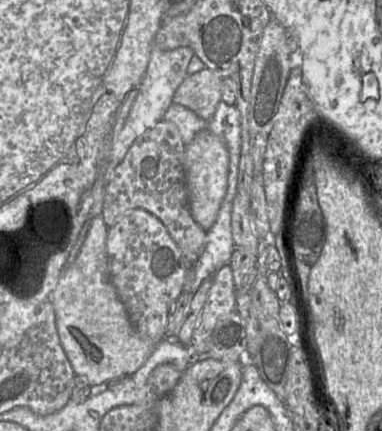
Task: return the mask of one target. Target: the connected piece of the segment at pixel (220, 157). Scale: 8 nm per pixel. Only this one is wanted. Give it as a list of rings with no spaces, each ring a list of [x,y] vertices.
[[[205,129],[185,146],[186,188],[195,221],[208,231],[216,222],[228,189],[229,154],[225,142]]]

